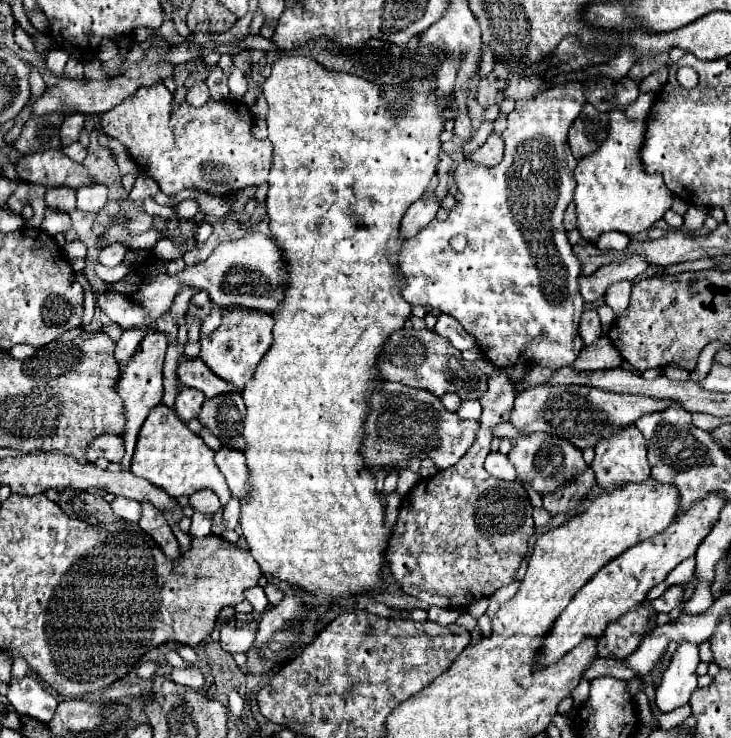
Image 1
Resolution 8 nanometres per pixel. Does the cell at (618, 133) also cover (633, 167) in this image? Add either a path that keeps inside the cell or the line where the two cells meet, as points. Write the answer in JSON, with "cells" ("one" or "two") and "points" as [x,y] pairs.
{"cells":"one","points":[[632,152]]}

